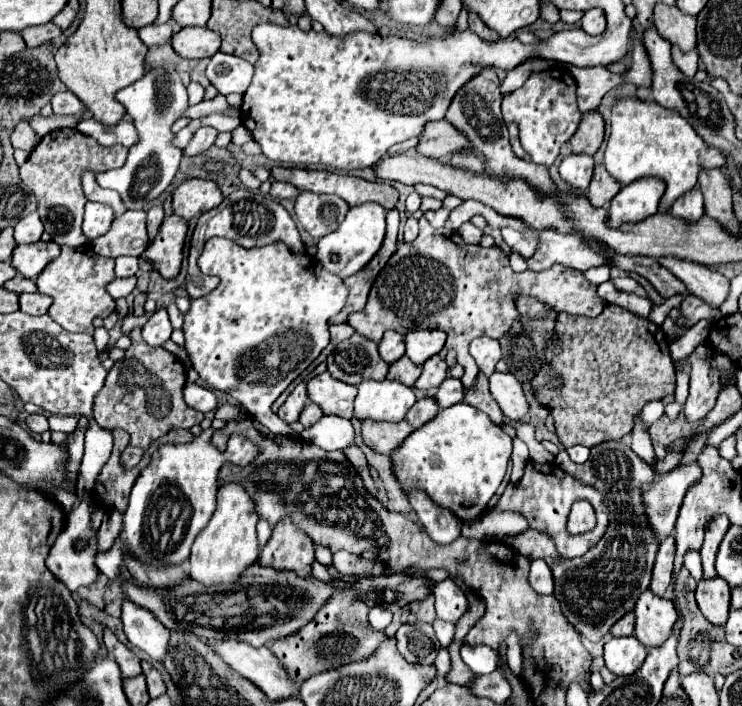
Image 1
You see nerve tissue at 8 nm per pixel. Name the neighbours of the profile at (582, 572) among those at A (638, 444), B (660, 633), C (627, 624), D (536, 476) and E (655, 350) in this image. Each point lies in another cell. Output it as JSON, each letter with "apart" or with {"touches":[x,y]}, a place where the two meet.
{"A":{"touches":[639,456]},"B":{"touches":[637,599]},"C":{"touches":[617,620]},"D":{"touches":[604,507]},"E":{"touches":[607,440]}}

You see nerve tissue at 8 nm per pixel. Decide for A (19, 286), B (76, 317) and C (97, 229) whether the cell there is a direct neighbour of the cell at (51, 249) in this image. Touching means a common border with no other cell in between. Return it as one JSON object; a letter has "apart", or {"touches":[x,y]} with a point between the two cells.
{"A":{"touches":[25,276]},"B":{"touches":[49,263]},"C":"apart"}

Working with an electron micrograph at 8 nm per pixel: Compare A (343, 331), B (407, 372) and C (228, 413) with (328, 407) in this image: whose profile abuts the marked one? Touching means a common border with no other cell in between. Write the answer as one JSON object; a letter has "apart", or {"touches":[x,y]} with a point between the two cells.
{"A":"apart","B":"apart","C":"apart"}

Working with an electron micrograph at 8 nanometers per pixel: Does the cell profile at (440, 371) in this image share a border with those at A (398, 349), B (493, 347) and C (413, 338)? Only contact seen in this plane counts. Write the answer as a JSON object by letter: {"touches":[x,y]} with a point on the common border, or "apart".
{"A":"apart","B":"apart","C":{"touches":[429,358]}}

